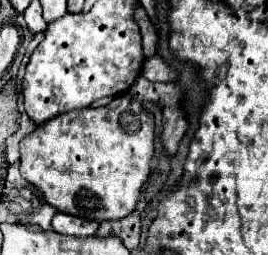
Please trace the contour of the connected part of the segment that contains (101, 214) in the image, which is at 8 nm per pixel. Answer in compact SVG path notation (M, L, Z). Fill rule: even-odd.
M122 97L118 99L114 105L110 107L86 107L82 111L70 111L70 113L62 113L62 115L56 115L54 119L50 121L44 121L40 125L36 125L36 129L26 135L22 141L20 141L20 173L26 181L30 181L32 185L36 185L46 201L56 207L58 211L62 213L70 213L70 215L78 215L78 217L84 217L84 219L96 219L96 221L106 221L106 219L122 219L126 215L130 215L136 207L136 201L140 197L140 191L142 191L142 185L146 183L148 179L148 173L150 173L150 159L154 155L154 115L142 107L138 101L134 99L128 99L128 97Z

